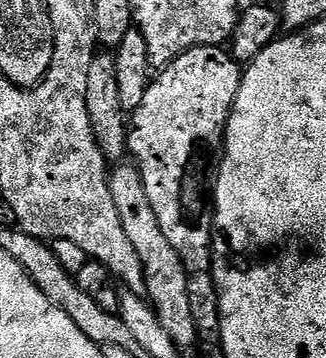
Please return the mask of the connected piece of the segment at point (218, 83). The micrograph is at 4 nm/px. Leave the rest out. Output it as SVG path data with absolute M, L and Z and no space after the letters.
M196 46L191 48L185 54L179 55L171 65L165 67L150 81L149 86L145 90L143 100L137 105L137 109L132 111L131 125L128 127L128 153L131 155L132 161L136 167L141 171L143 184L146 186L147 196L150 197L151 204L154 206L153 211L161 225L161 230L174 248L177 251L177 255L181 258L181 262L184 264L184 268L190 275L196 276L201 272L208 273L212 269L213 264L213 246L212 246L212 207L205 206L202 208L202 216L197 214L191 216L190 210L195 212L199 206L193 202L191 204L184 202L181 199L181 193L187 190L187 182L185 186L185 169L189 166L189 161L193 158L193 149L196 148L200 142L209 142L212 138L220 139L225 132L225 125L229 122L229 113L233 111L233 102L237 98L237 93L241 87L241 75L243 73L242 67L237 67L237 62L228 54L228 49L220 46Z

